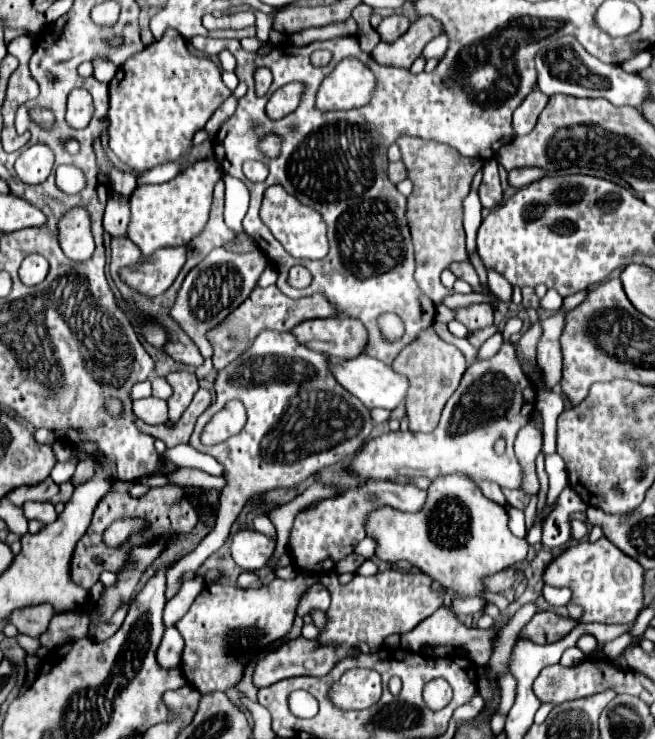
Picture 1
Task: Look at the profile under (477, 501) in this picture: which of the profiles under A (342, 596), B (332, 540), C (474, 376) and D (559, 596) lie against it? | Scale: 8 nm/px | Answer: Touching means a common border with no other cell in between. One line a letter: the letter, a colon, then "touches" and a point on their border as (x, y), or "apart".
A: touches (423, 572)
B: touches (373, 510)
C: touches (456, 473)
D: apart

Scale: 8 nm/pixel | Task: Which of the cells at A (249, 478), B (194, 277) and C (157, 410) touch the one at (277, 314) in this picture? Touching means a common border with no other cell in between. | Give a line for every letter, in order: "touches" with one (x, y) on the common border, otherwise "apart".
A: touches (252, 344)
B: touches (222, 321)
C: apart

